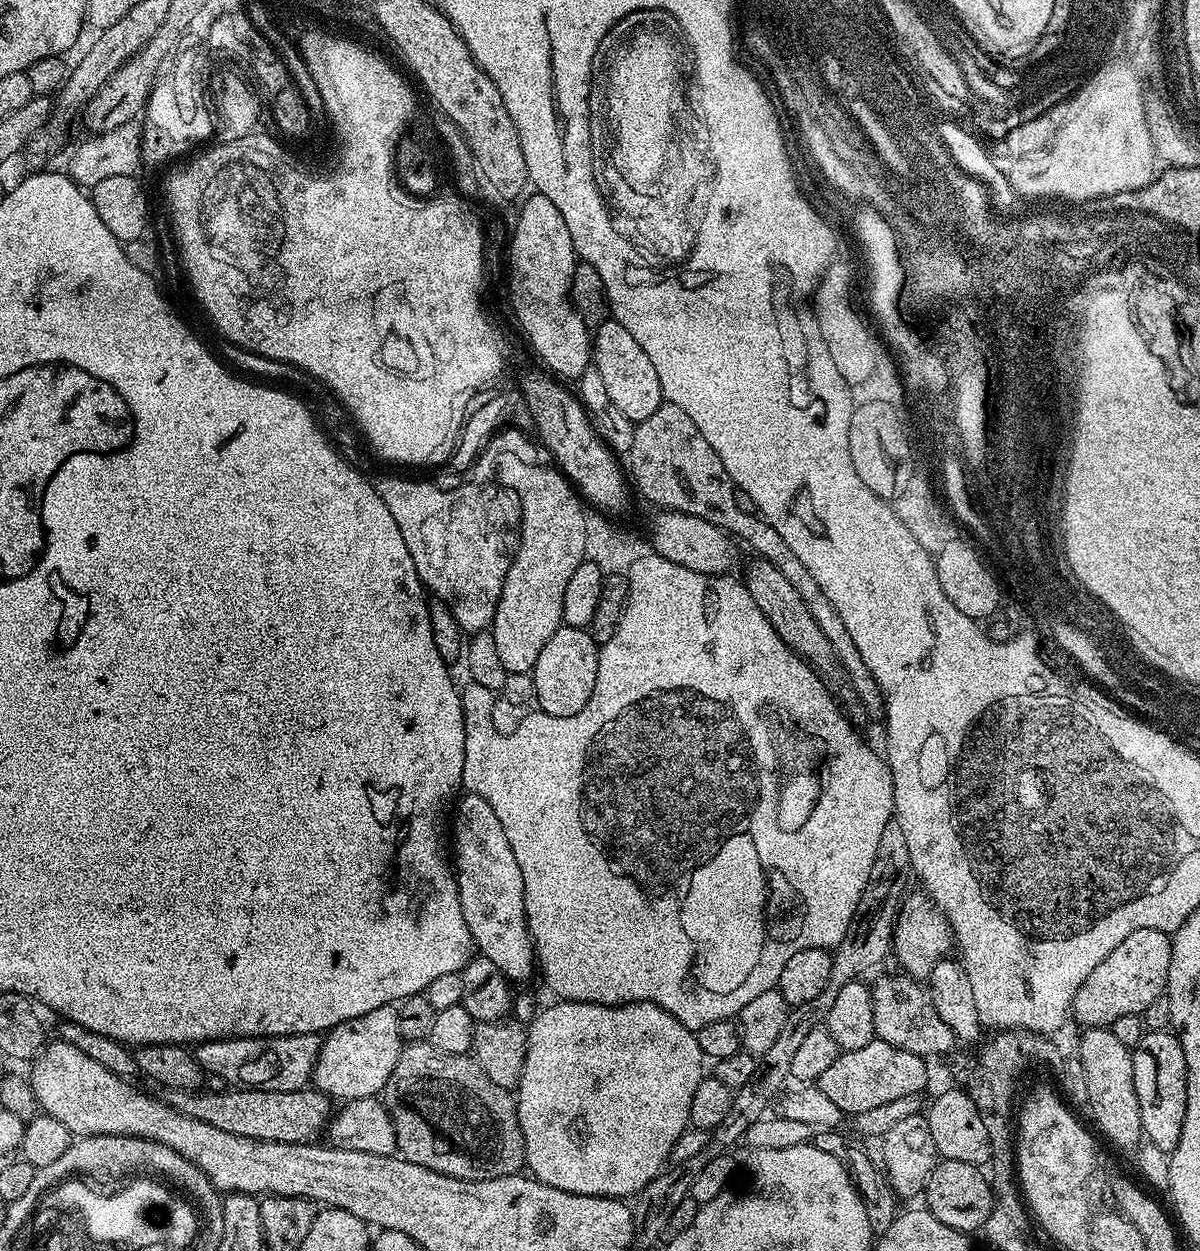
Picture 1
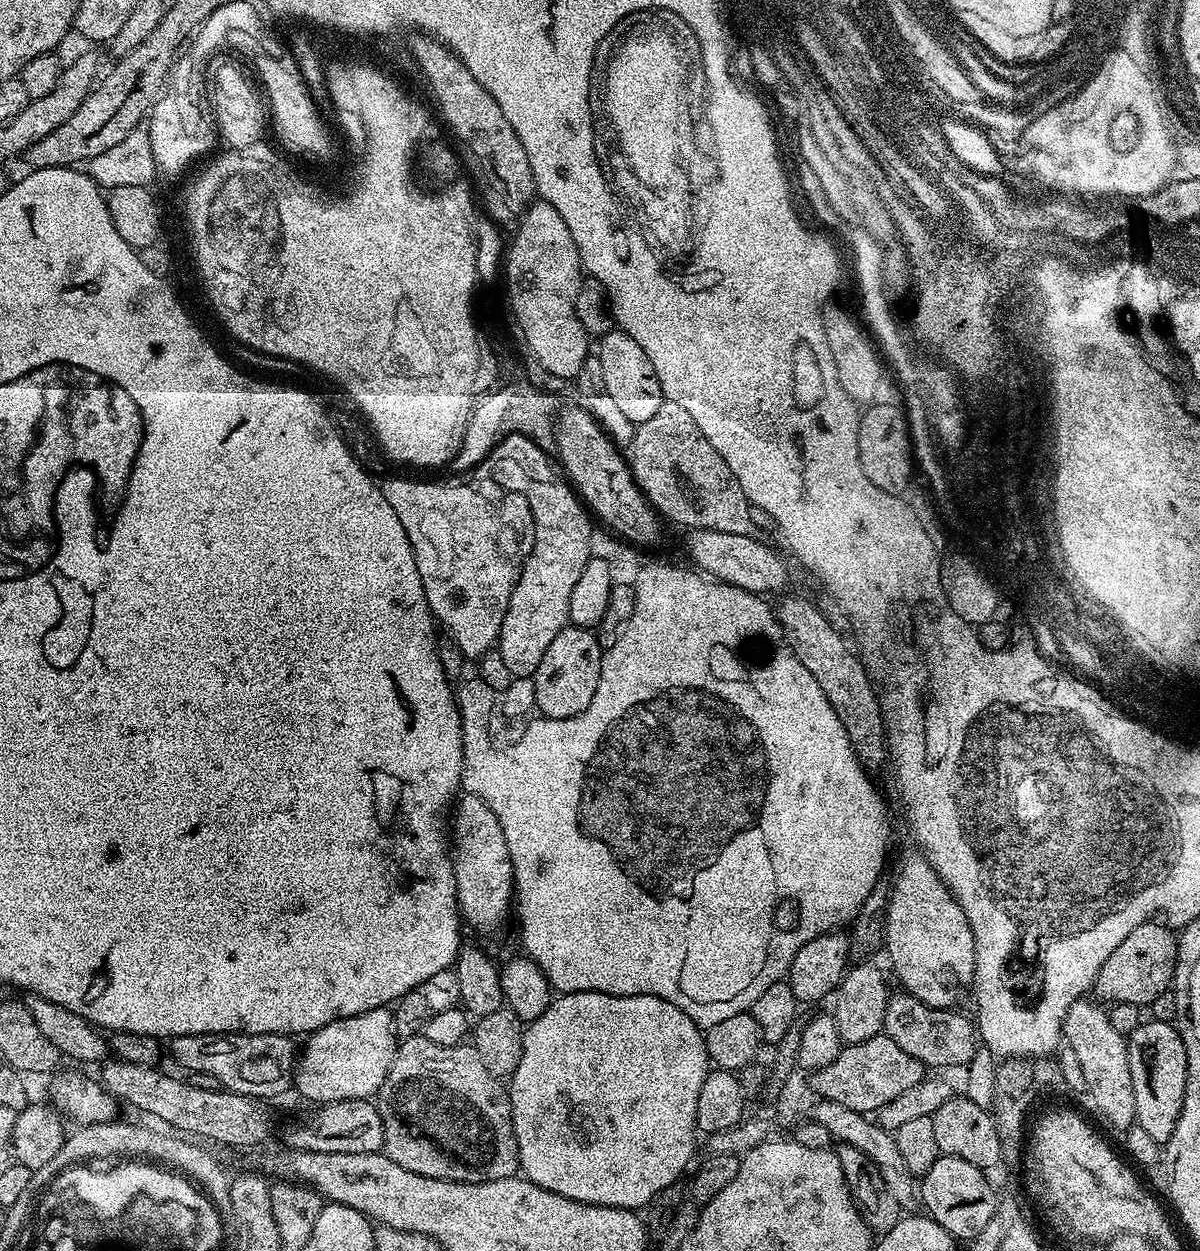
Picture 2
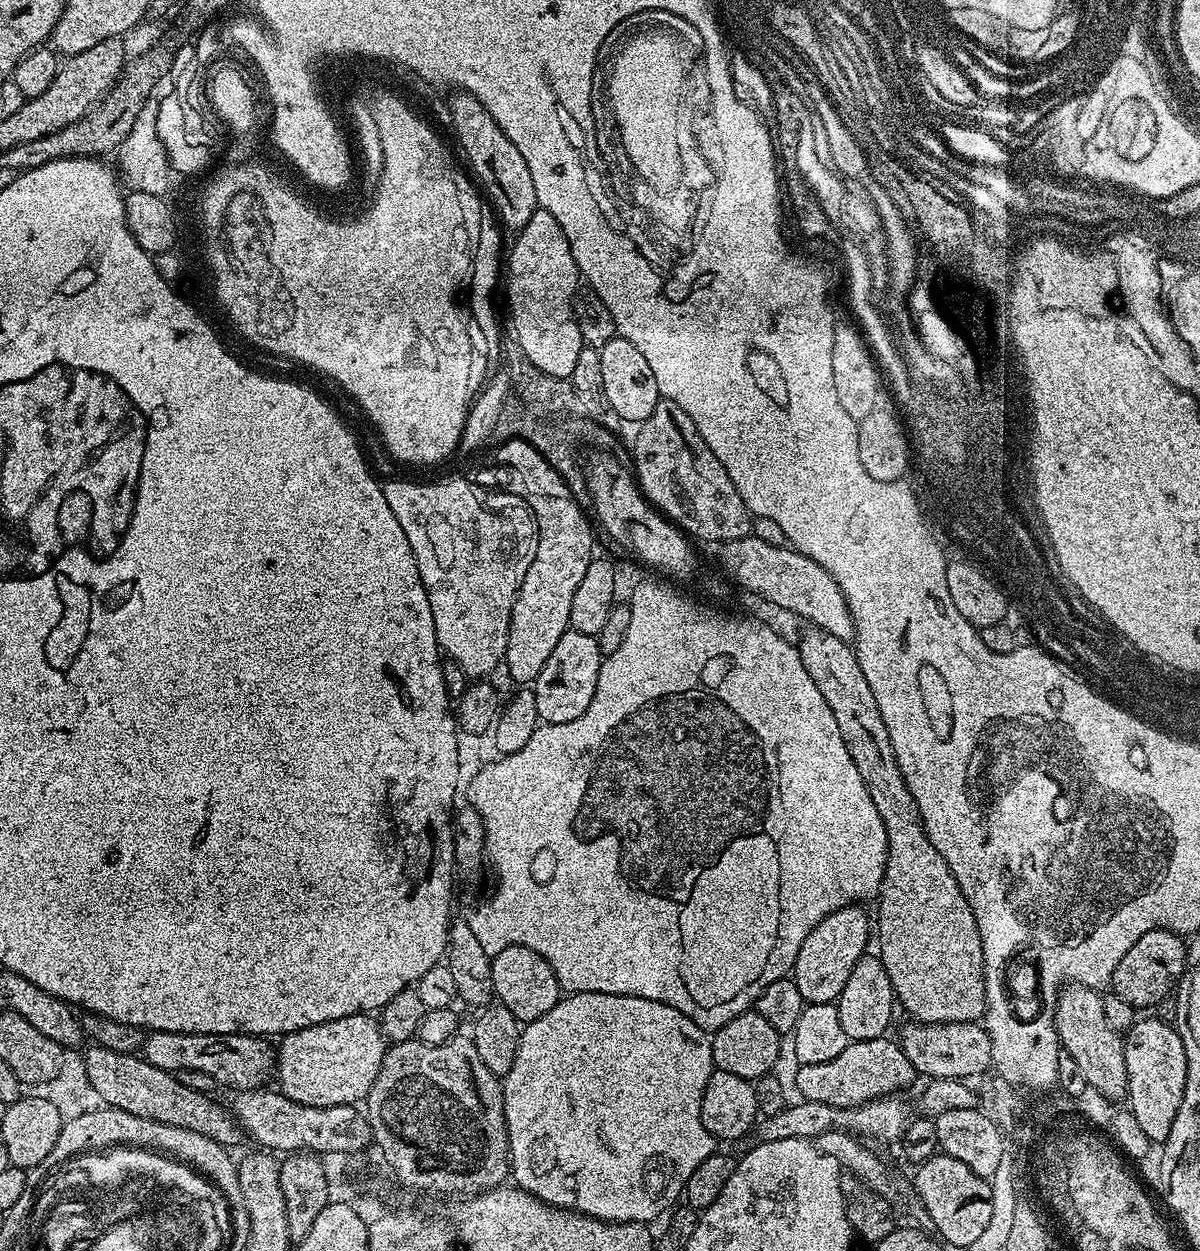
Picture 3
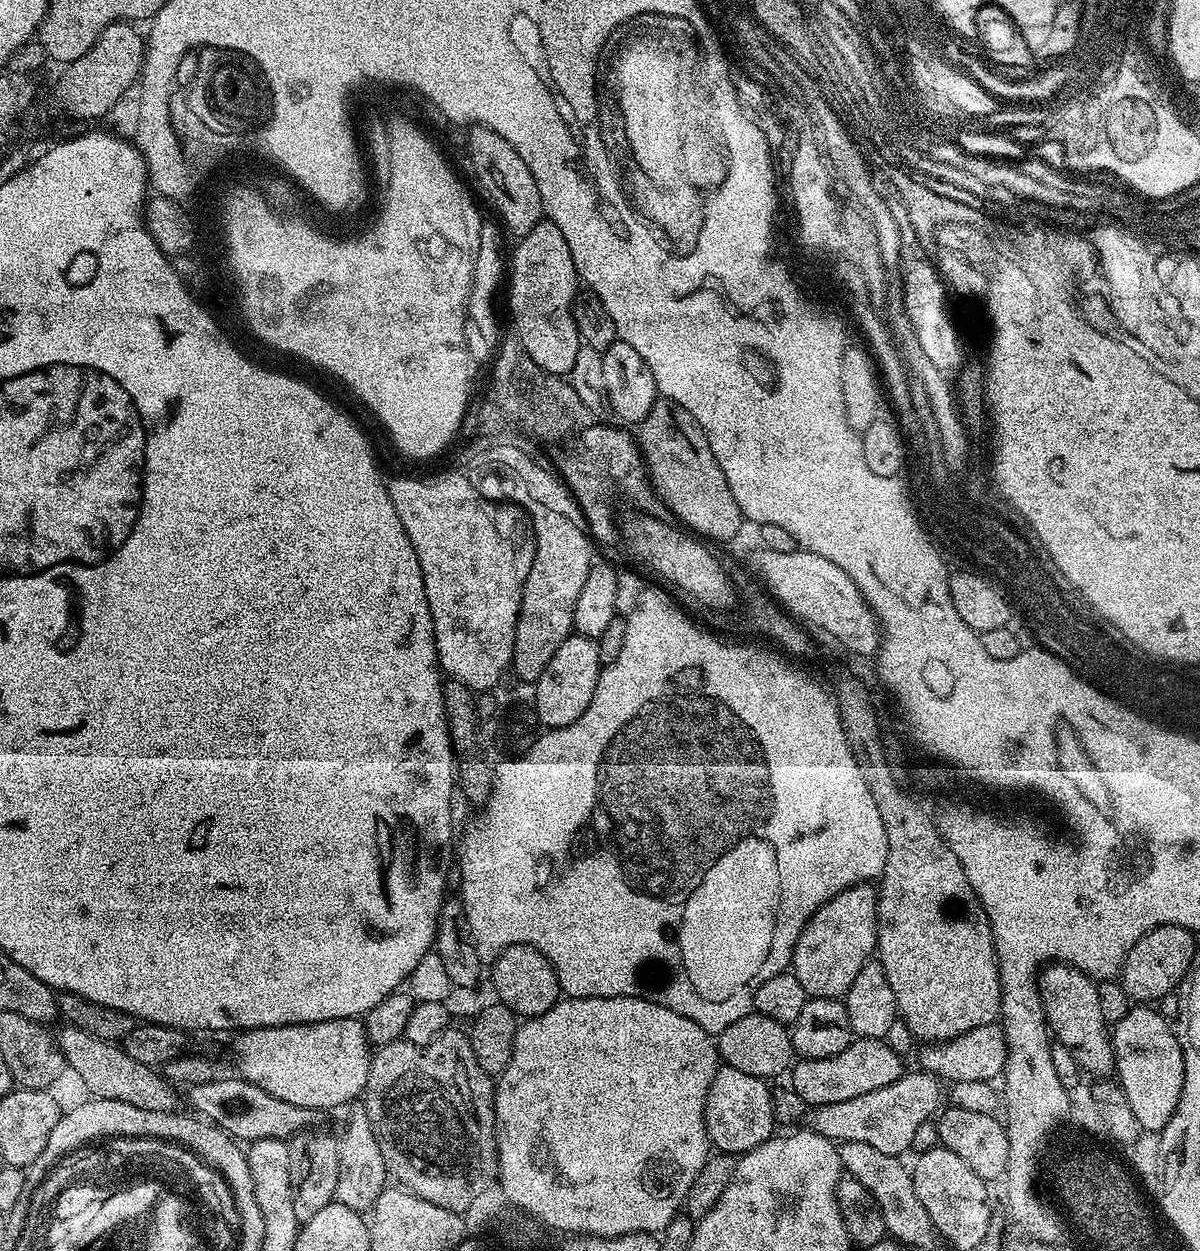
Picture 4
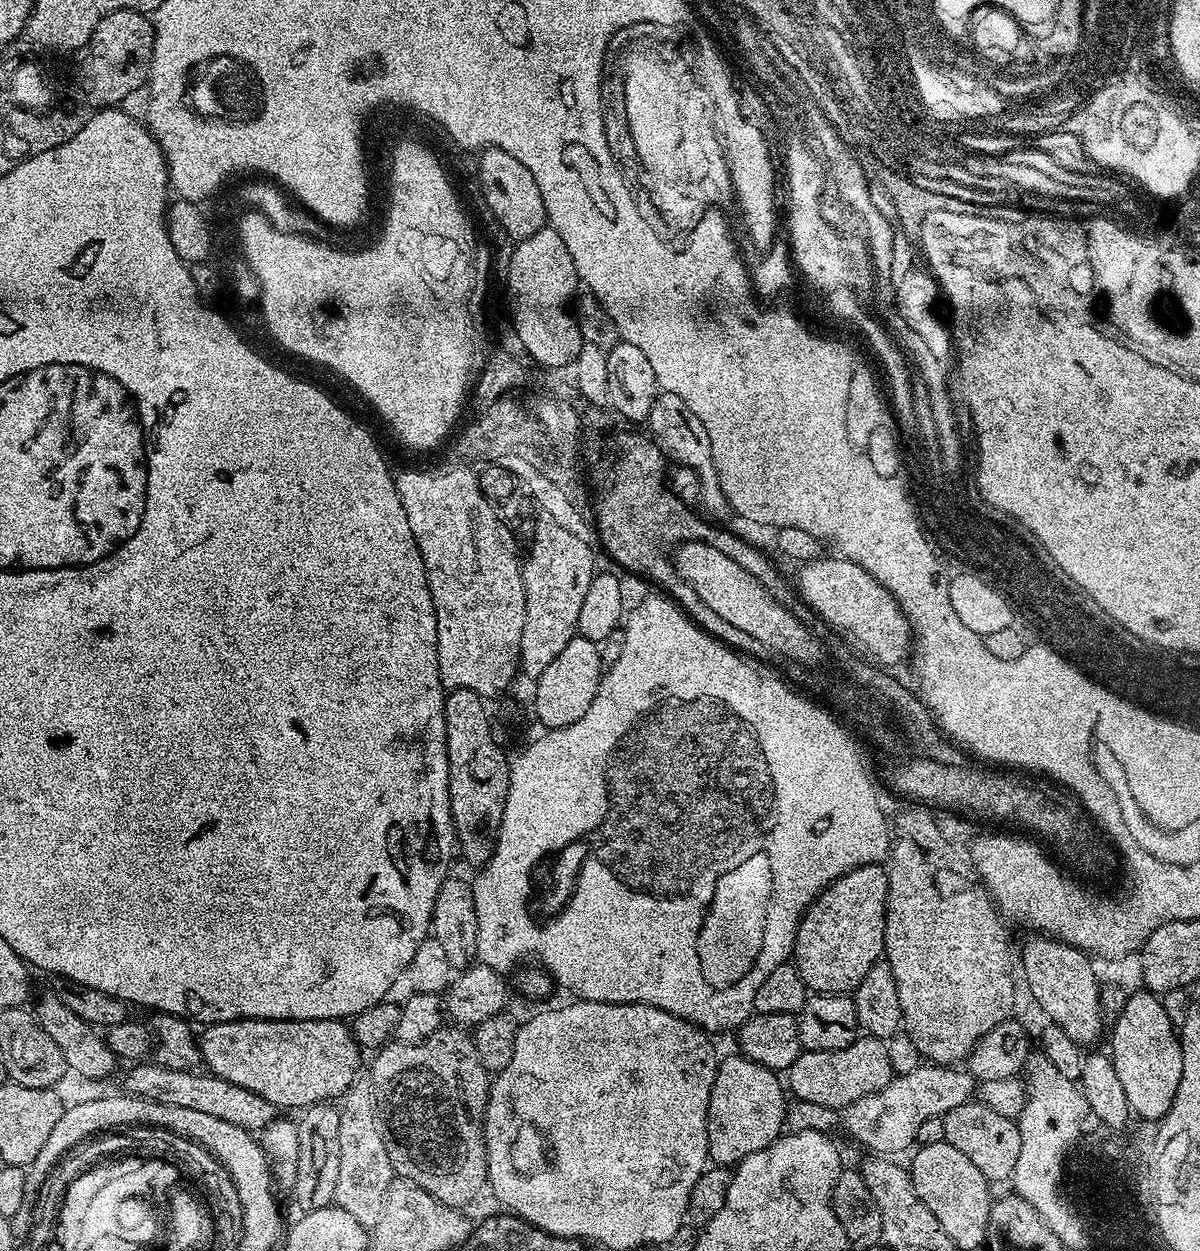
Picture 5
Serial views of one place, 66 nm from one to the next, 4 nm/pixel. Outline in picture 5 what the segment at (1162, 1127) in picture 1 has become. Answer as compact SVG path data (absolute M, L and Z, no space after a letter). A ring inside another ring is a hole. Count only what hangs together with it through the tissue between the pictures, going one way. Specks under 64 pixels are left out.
M1139 990L1129 995L1126 1006L1122 1006L1122 1014L1111 1025L1112 1050L1110 1057L1114 1064L1114 1070L1118 1072L1119 1081L1123 1085L1123 1093L1126 1094L1126 1102L1131 1108L1131 1115L1141 1120L1163 1120L1164 1115L1170 1110L1174 1102L1174 1094L1178 1094L1178 1082L1182 1082L1182 1040L1177 1029L1172 1026L1166 1011L1163 1010L1163 1002L1159 995L1147 990Z

